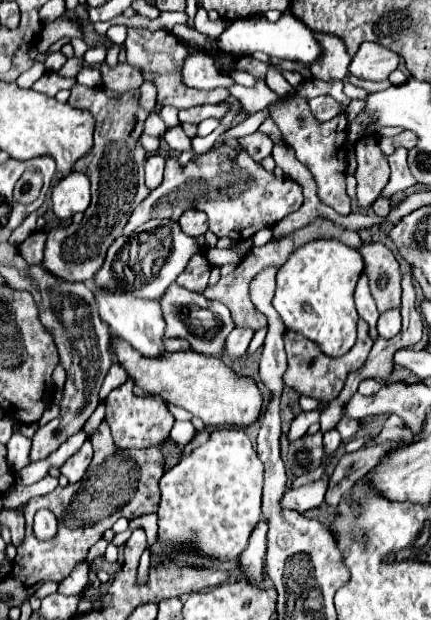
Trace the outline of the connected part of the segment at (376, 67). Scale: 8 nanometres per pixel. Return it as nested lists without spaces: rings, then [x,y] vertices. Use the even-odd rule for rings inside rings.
[[[363,43],[357,55],[351,61],[349,73],[359,79],[383,81],[387,79],[399,65],[399,55],[379,43]]]

